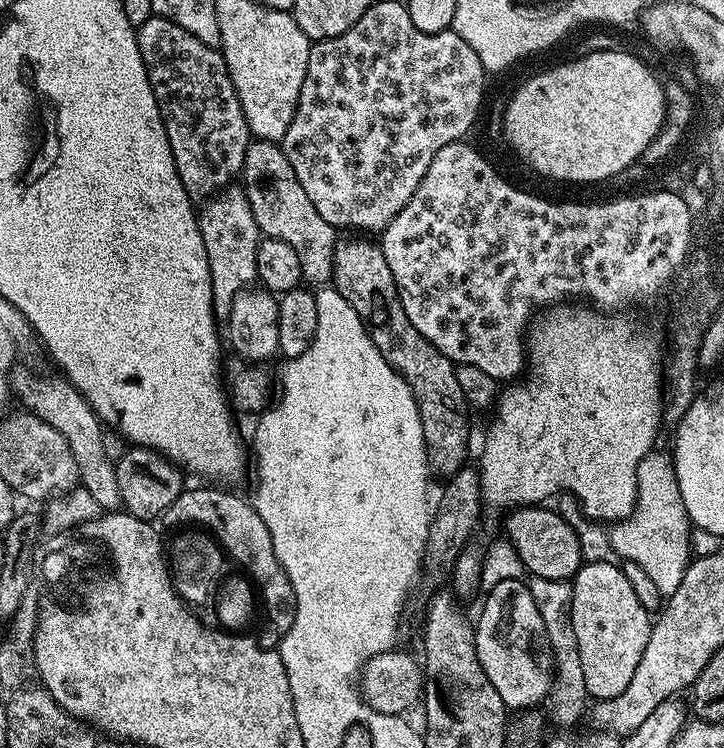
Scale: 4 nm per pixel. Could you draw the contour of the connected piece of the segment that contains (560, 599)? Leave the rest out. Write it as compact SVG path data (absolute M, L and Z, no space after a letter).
M532 576L527 581L527 586L530 590L530 598L534 598L534 606L538 606L538 614L542 614L542 622L546 626L548 641L552 647L552 662L554 665L550 693L552 716L564 727L561 729L568 730L571 724L578 723L583 716L585 719L590 708L590 697L586 690L586 678L582 674L582 658L578 654L578 638L574 638L572 585L567 580Z

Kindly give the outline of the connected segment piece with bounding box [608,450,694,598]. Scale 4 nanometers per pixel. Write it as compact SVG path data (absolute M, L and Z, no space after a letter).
M653 450L640 463L638 486L636 487L636 508L632 515L617 520L611 525L608 540L621 561L629 560L634 566L642 566L655 582L661 597L667 598L678 590L686 574L692 552L693 525L686 514L682 494L678 490L673 457L667 452Z

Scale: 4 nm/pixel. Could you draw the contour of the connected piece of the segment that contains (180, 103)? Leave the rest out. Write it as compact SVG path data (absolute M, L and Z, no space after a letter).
M155 14L136 28L136 37L154 98L158 102L158 110L162 114L162 122L166 126L166 138L170 138L170 150L174 154L178 178L182 178L182 186L190 199L207 202L221 188L227 188L233 183L232 175L235 172L237 175L243 169L250 143L248 123L242 114L242 106L238 102L238 94L234 90L234 82L224 57L213 45L194 38L194 34L182 30L182 26Z

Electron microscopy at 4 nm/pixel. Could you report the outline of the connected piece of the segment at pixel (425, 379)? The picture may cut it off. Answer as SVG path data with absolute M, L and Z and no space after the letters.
M341 239L337 243L334 250L331 287L336 288L338 294L342 294L342 298L346 298L350 302L350 306L354 306L354 310L364 320L374 346L378 346L378 350L386 358L386 362L390 362L393 370L399 372L401 378L410 386L410 390L418 402L418 414L422 418L422 434L428 451L429 469L435 475L437 472L441 478L453 476L459 468L465 467L467 461L464 459L468 456L468 412L470 413L468 399L464 397L464 391L458 386L455 378L457 365L446 359L430 342L426 342L426 338L422 338L422 334L418 334L418 330L414 330L410 318L406 318L406 310L402 306L394 282L394 274L390 274L390 266L386 266L386 258L382 254L379 243L372 241L371 244L368 241L371 239L360 239L364 240Z

